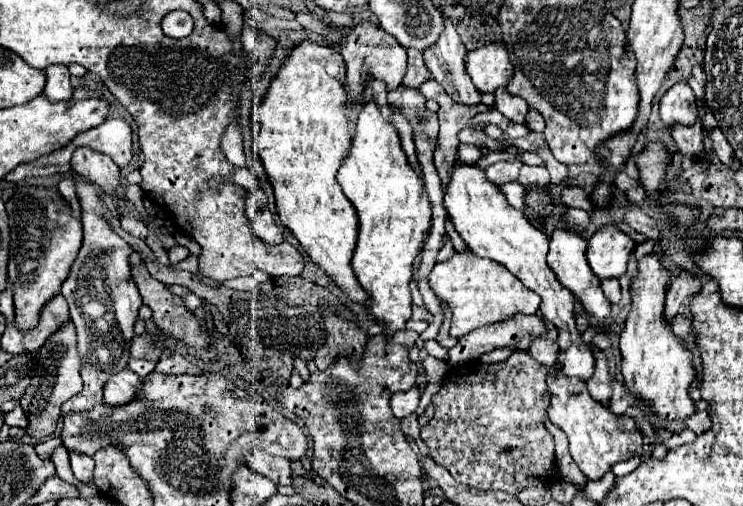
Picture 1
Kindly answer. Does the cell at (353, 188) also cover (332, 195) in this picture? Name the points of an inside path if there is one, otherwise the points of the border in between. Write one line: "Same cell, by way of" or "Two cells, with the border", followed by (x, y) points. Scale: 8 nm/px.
Two cells, with the border (352, 138), (351, 148), (339, 169), (337, 181), (343, 190), (344, 196), (347, 196), (347, 199), (351, 201), (352, 208), (356, 211), (356, 245)

